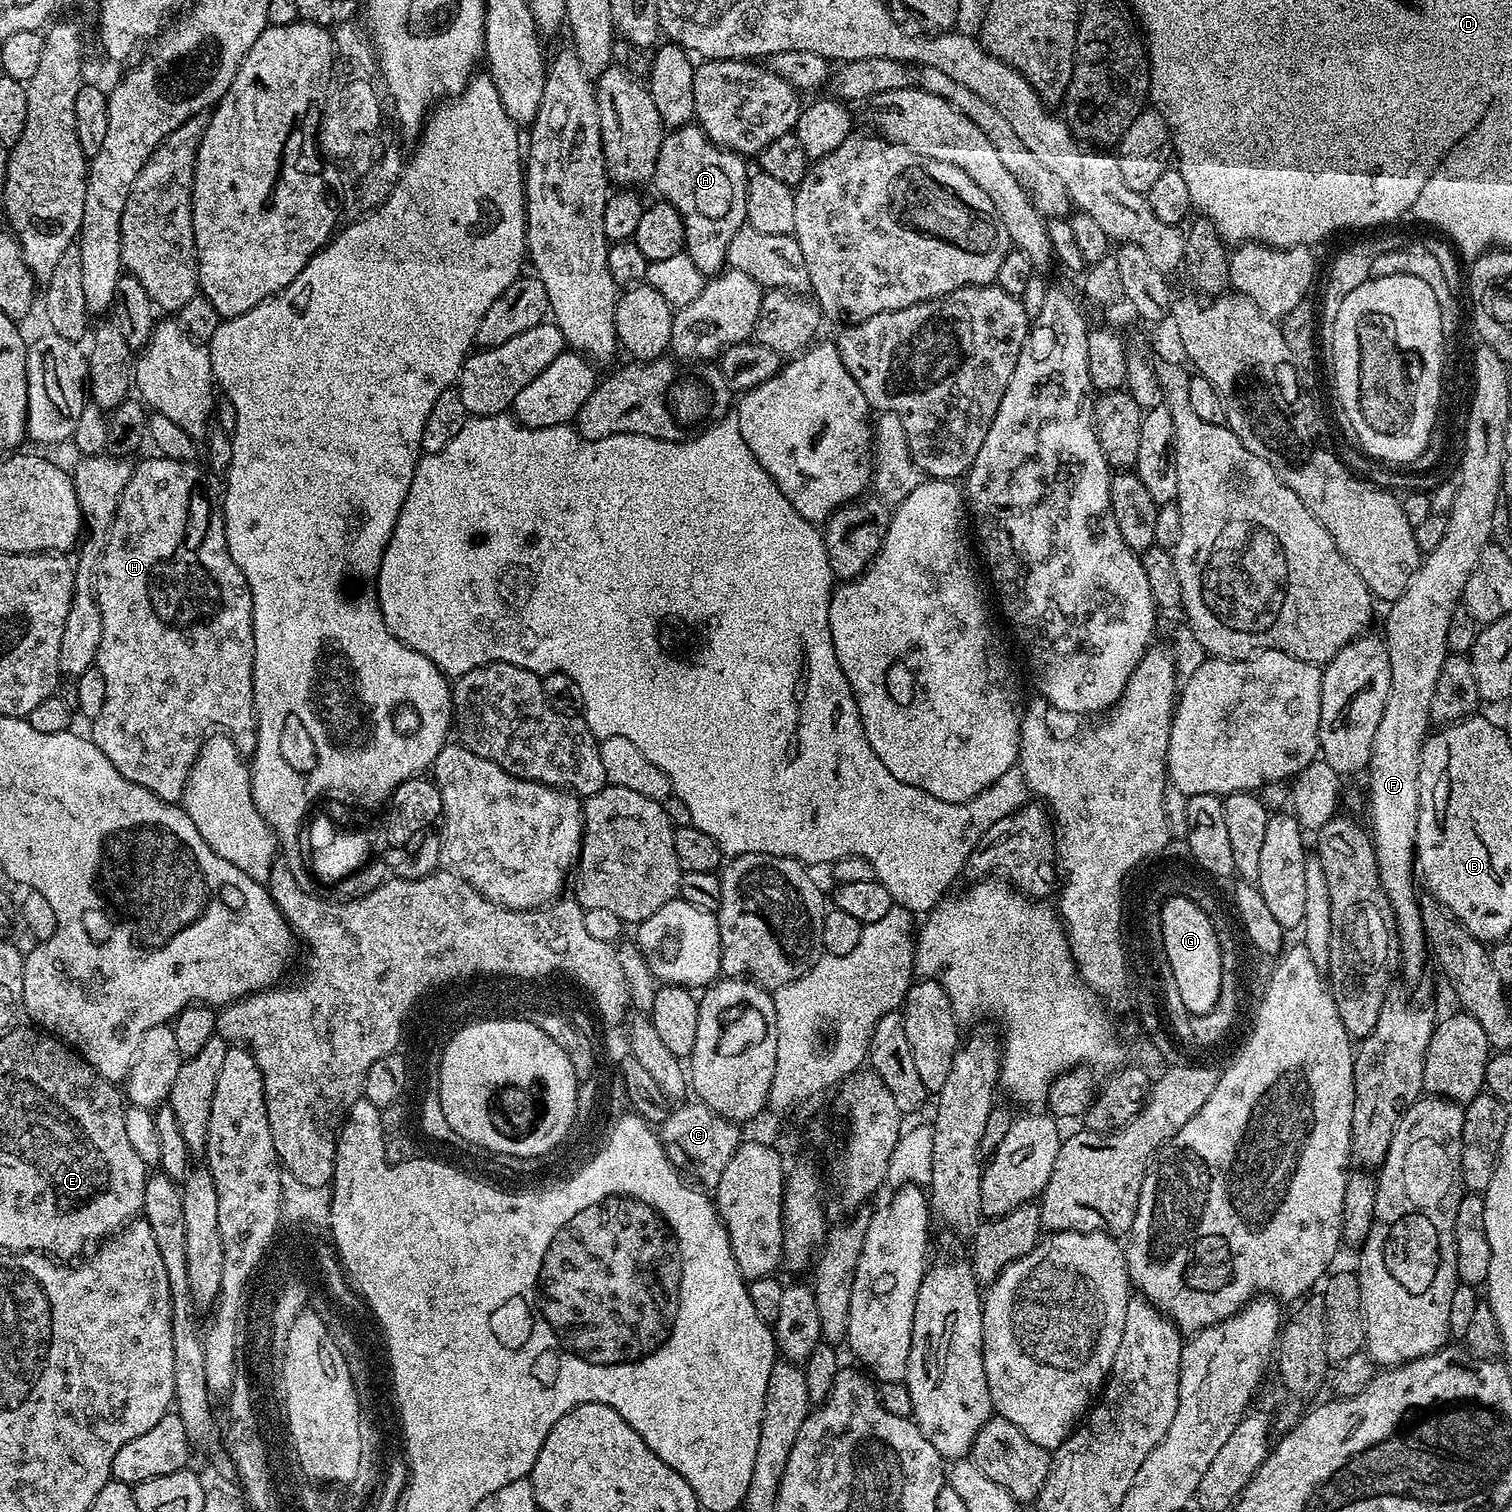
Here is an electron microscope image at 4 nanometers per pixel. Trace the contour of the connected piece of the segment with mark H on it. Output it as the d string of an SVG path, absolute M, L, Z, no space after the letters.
M152 454L149 460L144 460L139 465L133 467L130 478L126 482L126 486L120 495L120 501L116 507L116 513L112 518L112 524L106 530L106 539L104 542L104 551L100 553L98 567L96 569L96 587L94 589L96 601L98 602L98 610L102 614L102 642L98 646L98 654L94 667L102 670L102 678L106 678L106 702L102 705L102 714L98 714L92 721L92 732L90 731L90 739L96 743L98 750L102 750L102 754L106 754L106 758L110 758L110 762L114 762L114 770L118 770L118 774L122 774L122 778L130 778L130 782L134 782L138 786L142 786L146 790L150 790L158 798L162 798L166 802L175 804L184 797L184 787L188 781L190 770L196 761L196 755L200 753L200 748L204 744L206 737L213 730L223 730L227 735L231 736L232 741L236 743L236 748L242 754L250 754L256 749L256 699L254 698L254 682L252 681L252 671L254 670L254 618L252 617L252 595L250 594L250 586L248 579L242 574L242 570L238 570L238 566L234 562L234 558L228 549L226 542L226 530L224 529L224 506L222 496L219 491L216 492L208 485L208 480L204 477L202 469L192 460L175 460L169 456L161 456Z

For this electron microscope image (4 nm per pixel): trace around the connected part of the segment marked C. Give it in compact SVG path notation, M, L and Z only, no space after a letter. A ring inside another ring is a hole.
M699 1102L681 1103L669 1111L668 1116L658 1126L660 1143L664 1151L673 1161L689 1160L692 1163L692 1172L701 1180L699 1183L705 1189L715 1189L718 1178L722 1178L722 1170L734 1158L734 1150L742 1143L742 1135L737 1121L728 1120L722 1114L710 1110L710 1106ZM704 1184L705 1185L704 1185ZM708 1187L708 1188L707 1188Z

